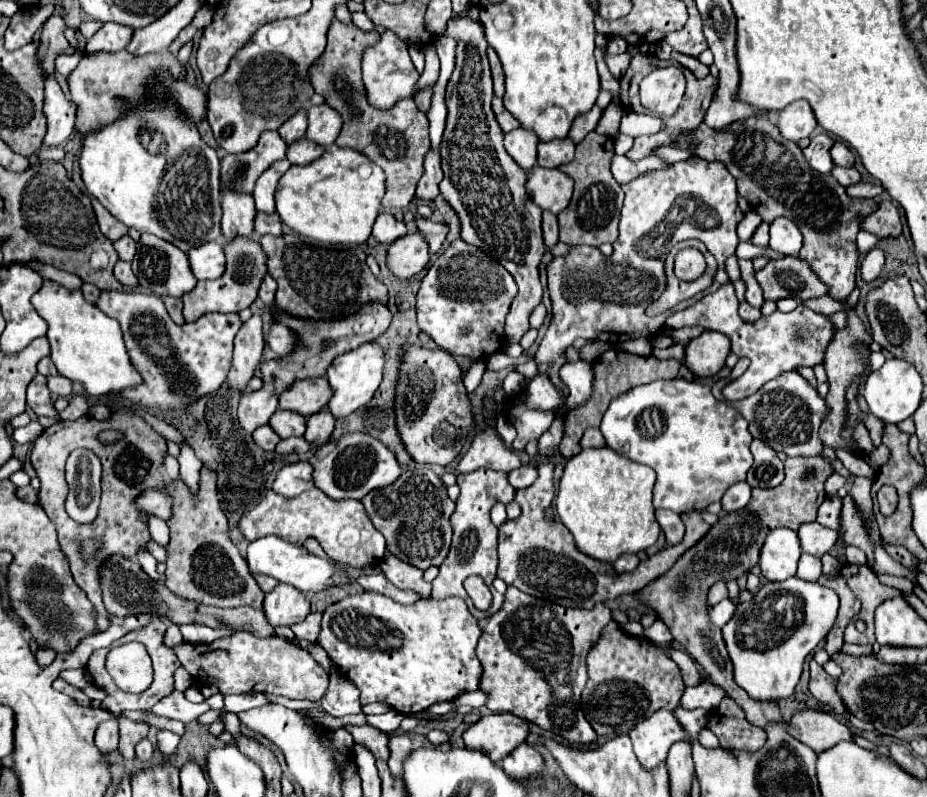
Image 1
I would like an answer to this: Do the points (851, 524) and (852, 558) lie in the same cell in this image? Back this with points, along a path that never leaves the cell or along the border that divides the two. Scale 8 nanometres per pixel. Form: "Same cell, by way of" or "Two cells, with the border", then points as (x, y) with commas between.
Two cells, with the border (845, 547), (852, 545), (853, 547), (858, 547), (861, 551), (864, 551), (866, 553), (866, 558), (868, 558), (868, 564)

